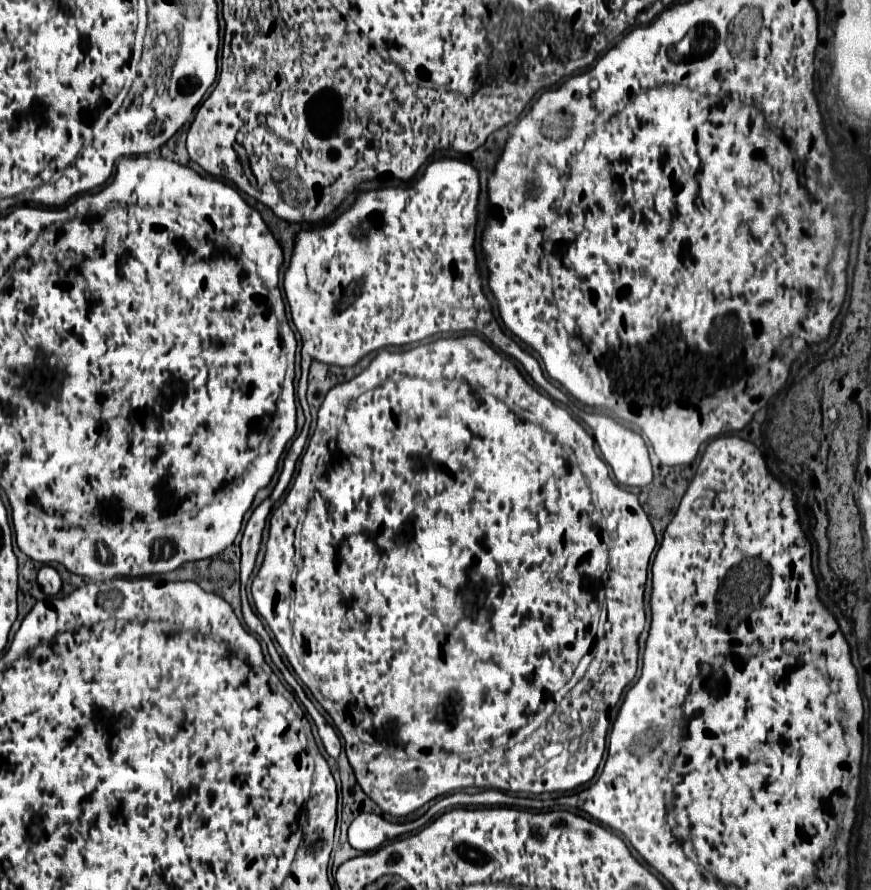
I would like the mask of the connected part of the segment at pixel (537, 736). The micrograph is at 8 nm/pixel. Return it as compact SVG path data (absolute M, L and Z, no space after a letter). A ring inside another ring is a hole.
M478 336L440 338L406 352L384 350L362 374L334 386L326 394L318 410L316 430L300 460L296 482L270 518L270 536L262 566L252 580L252 598L294 672L344 736L346 754L358 784L386 814L396 818L408 816L456 788L476 786L542 794L574 790L594 778L606 748L608 712L636 676L638 636L646 626L644 588L650 554L656 548L656 534L640 502L642 486L618 483L612 467L598 458L594 438L588 436L568 410L530 386L508 356L502 356ZM299 518L304 518L302 568L294 574L294 532ZM578 694L586 698L580 700ZM502 758L508 758L508 762L502 764Z

